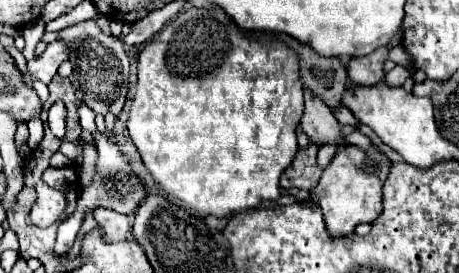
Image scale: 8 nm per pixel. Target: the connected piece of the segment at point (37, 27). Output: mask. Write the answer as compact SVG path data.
M38 18L36 21L32 21L23 29L23 37L26 41L26 46L22 52L27 61L37 57L35 54L35 47L41 41L43 34L45 33L45 22L42 18Z

